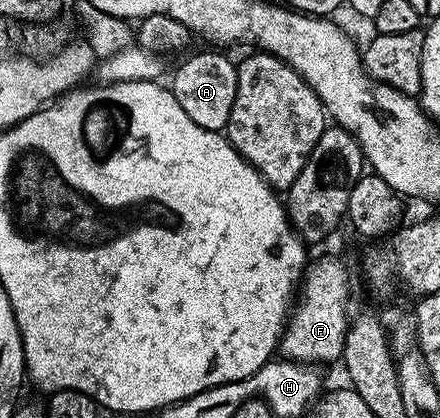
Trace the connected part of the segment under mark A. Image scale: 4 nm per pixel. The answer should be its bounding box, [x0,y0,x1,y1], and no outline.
[171,50,237,132]

